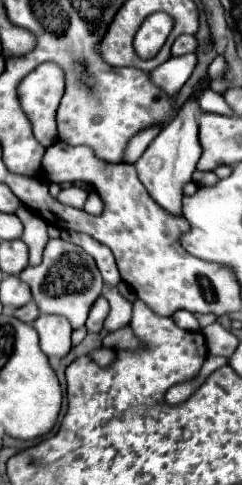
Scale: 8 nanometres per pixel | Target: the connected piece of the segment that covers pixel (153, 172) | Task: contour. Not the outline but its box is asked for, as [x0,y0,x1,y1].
[135,98,201,216]

